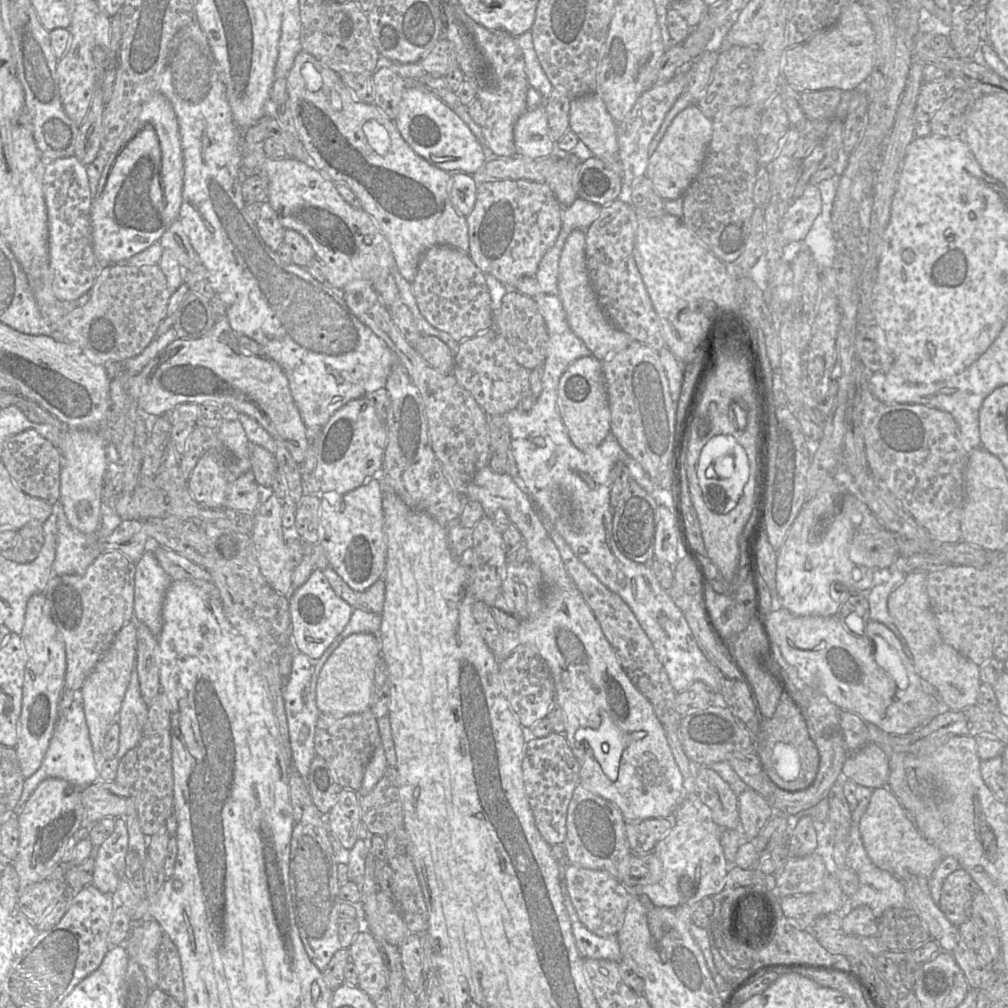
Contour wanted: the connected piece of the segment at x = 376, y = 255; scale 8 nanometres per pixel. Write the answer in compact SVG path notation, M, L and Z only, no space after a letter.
M268 156L254 169L265 171L269 179L267 201L276 212L285 229L299 232L312 246L315 255L326 266L326 283L334 289L343 288L353 280L373 282L382 272L393 271L396 262L390 244L375 221L363 209L357 209L347 203L339 194L336 185L324 172L308 163L285 156L274 159Z

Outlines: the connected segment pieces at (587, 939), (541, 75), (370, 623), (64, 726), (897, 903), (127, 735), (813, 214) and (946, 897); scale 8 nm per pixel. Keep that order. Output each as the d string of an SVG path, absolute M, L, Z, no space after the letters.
M564 889L564 905L571 923L576 947L583 958L618 961L621 952L616 935L599 936L580 921L571 899Z
M527 31L522 35L516 37L516 41L523 53L525 62L525 73L529 86L537 90L542 97L546 100L550 95L553 86L546 76L539 59L537 57L535 49L531 46L532 33Z
M360 606L355 608L348 624L345 626L343 631L336 637L323 655L318 659L314 671L317 671L317 673L320 674L323 665L329 656L349 635L355 633L370 633L373 635L379 635L380 638L381 620L380 614L365 611Z
M78 696L76 700L73 701L67 713L57 721L55 731L40 767L30 778L24 780L21 795L14 809L14 814L20 813L23 805L31 794L38 785L46 779L63 779L83 789L97 782L98 777L81 698Z
M858 785L855 793L855 798L857 804L854 808L851 809L852 820L851 826L849 829L849 852L847 854L847 864L853 869L859 878L859 887L858 890L850 897L844 899L844 912L847 914L853 909L866 905L871 908L876 918L880 916L890 908L902 908L909 907L905 887L903 882L895 878L888 871L882 870L872 863L868 857L866 850L864 848L863 840L860 833L859 823L861 817L866 811L868 804L870 802L873 789L864 785Z
M134 667L117 717L120 733L119 748L115 757L119 760L137 747L148 715L148 707L141 697L138 674Z
M808 183L802 195L792 200L779 223L786 244L802 242L821 213L822 199L817 185Z
M962 867L944 880L939 907L956 927L971 919L972 901L977 889L971 875Z

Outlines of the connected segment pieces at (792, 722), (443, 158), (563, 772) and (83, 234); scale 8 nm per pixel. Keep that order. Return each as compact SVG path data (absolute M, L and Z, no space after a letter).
M785 690L779 697L772 716L768 719L761 717L761 728L755 736L754 750L769 778L784 790L807 788L818 772L820 755L817 746L809 734L806 719L800 708Z
M406 86L394 124L416 154L445 171L473 175L488 159L488 151L455 111L424 88Z
M553 731L543 738L530 737L525 745L522 771L525 793L540 835L550 846L563 844L567 833L567 810L580 772L579 762L565 735Z
M74 155L45 160L43 192L48 221L48 253L53 272L53 292L60 301L74 302L88 293L104 264L94 253L91 225L92 194L87 166Z

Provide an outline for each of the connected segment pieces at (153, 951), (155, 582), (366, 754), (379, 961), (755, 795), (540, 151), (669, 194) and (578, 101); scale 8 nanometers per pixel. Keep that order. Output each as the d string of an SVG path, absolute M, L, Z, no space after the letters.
M155 921L133 923L133 929L124 945L128 957L143 971L151 990L155 988L158 980L157 952L163 935Z
M147 550L135 564L133 621L147 626L156 637L163 627L163 604L172 582L152 550Z
M368 709L360 713L334 717L320 714L315 730L314 748L334 771L342 789L358 793L365 767L375 749L382 745L377 718Z
M359 932L348 951L358 972L357 987L375 1000L387 988L387 969L374 936Z
M745 787L738 795L741 832L747 839L754 839L773 814L769 802L757 791Z
M544 105L527 109L516 121L513 135L517 154L531 159L550 156L554 141L549 133Z
M697 103L690 104L674 117L658 147L649 156L645 174L662 199L683 196L702 168L711 137L712 120L701 112Z
M597 92L571 99L569 128L609 169L619 175L623 174L617 124Z

